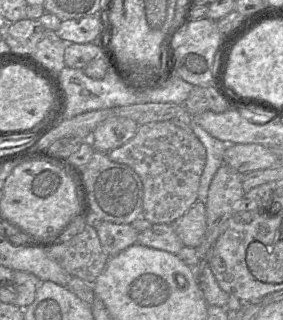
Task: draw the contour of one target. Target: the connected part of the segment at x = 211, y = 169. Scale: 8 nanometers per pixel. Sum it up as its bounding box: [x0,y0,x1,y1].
[191,119,235,204]

